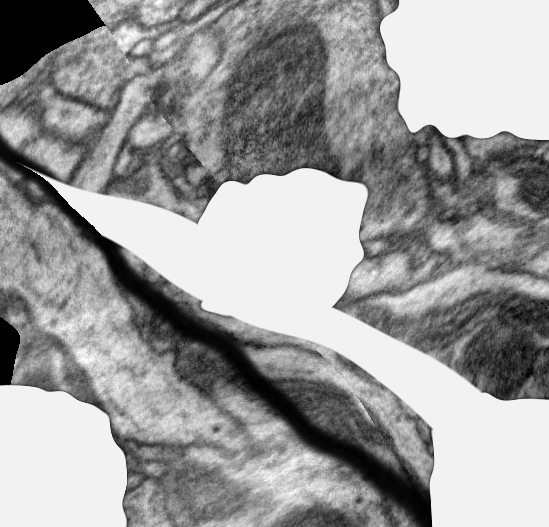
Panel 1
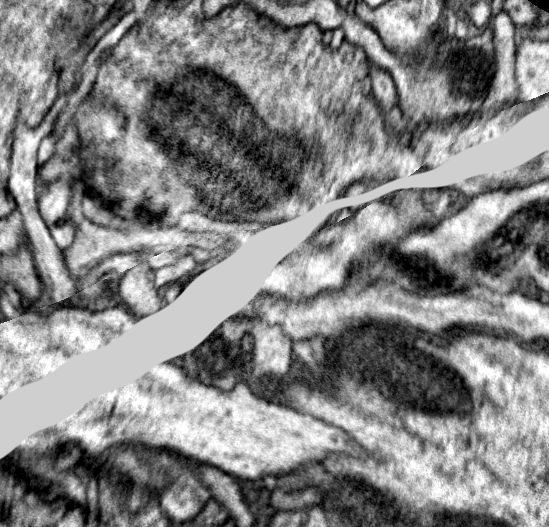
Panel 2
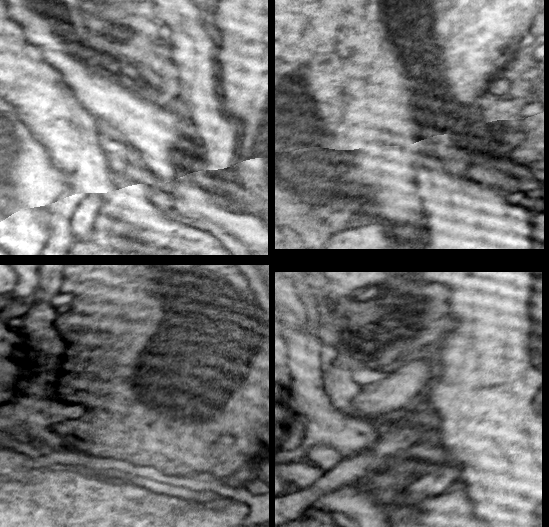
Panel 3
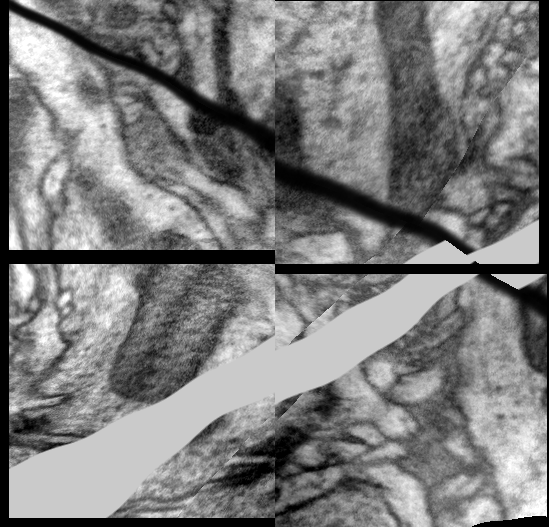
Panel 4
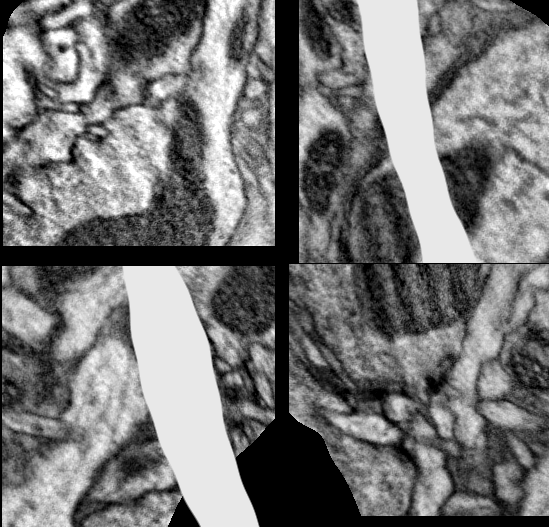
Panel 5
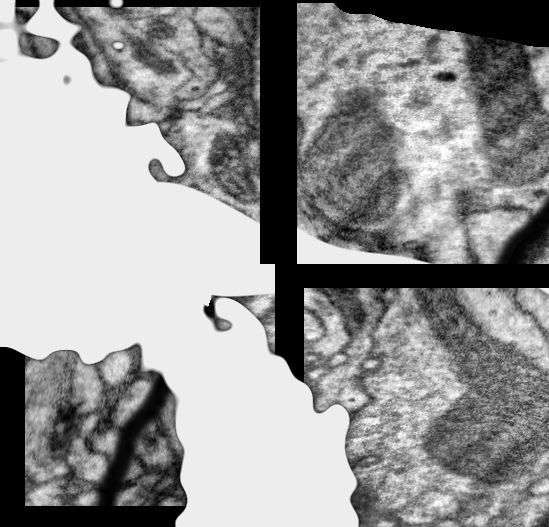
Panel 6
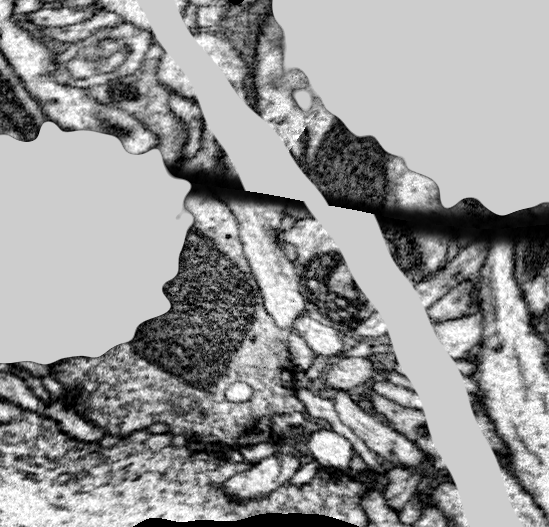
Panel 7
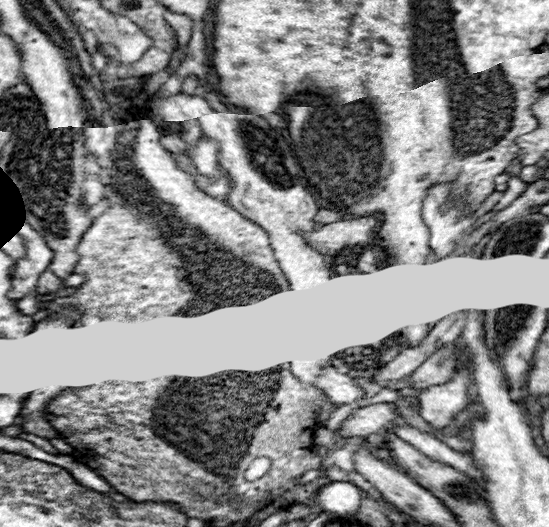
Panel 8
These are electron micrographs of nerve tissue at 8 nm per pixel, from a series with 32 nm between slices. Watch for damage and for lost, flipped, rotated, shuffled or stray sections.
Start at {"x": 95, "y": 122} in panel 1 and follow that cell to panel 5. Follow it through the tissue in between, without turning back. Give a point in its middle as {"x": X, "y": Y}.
{"x": 434, "y": 487}

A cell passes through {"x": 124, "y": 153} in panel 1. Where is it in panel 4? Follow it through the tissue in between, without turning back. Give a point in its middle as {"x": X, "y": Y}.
{"x": 365, "y": 431}

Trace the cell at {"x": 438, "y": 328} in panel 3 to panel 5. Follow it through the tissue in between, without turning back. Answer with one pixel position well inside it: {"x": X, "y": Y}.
{"x": 36, "y": 426}

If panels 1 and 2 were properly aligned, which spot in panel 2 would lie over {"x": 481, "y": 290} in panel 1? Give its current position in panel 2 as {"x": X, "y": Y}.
{"x": 514, "y": 210}

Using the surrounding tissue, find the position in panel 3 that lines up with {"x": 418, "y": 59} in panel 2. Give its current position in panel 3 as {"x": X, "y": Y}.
{"x": 12, "y": 203}

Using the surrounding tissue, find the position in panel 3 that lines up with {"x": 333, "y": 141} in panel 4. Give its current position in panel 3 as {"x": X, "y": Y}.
{"x": 352, "y": 109}

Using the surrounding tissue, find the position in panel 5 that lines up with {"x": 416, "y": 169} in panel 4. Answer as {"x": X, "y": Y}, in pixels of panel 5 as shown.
{"x": 241, "y": 297}

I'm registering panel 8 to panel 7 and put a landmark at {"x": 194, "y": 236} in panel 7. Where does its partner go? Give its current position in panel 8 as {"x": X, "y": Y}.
{"x": 222, "y": 253}

